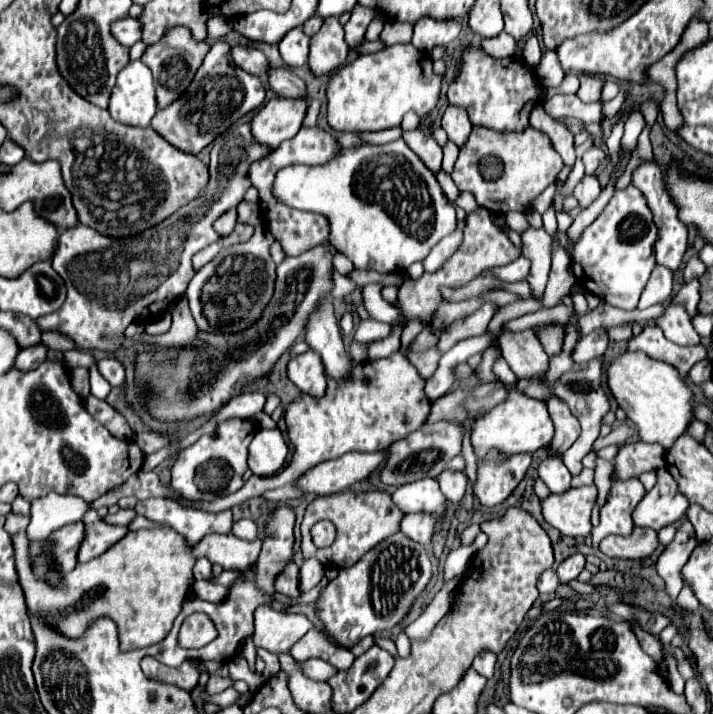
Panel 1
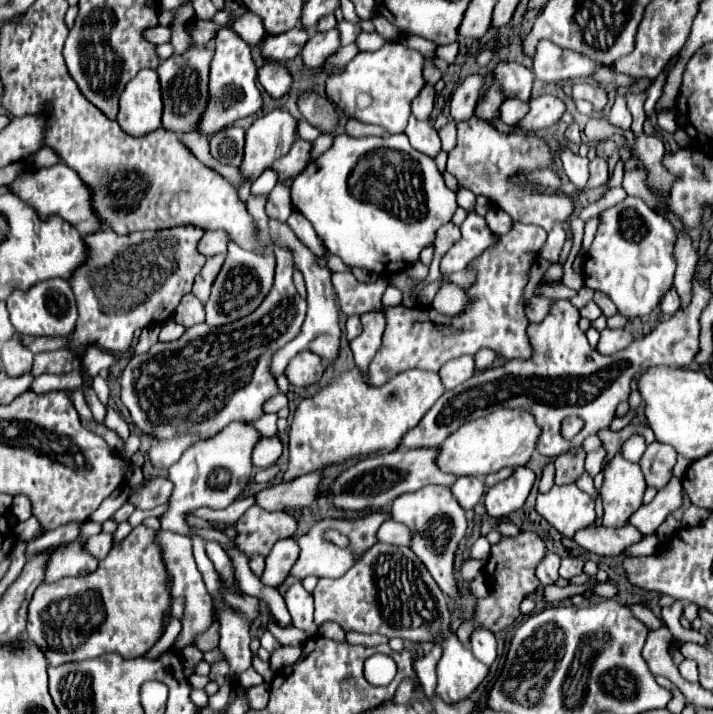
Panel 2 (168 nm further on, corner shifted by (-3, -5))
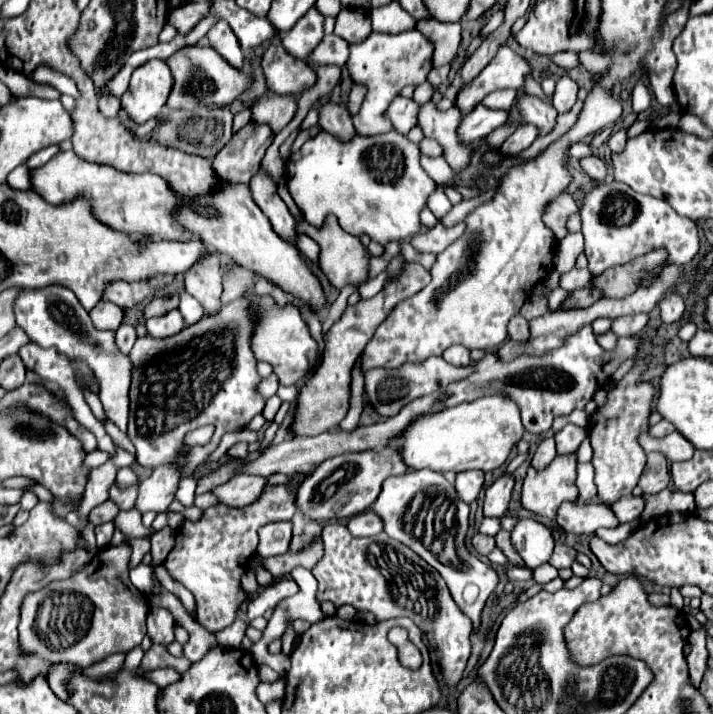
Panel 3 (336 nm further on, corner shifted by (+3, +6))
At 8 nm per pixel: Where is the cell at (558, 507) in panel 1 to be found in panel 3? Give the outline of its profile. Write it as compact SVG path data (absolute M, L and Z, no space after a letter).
M567 454L555 456L543 470L529 468L521 492L523 508L553 520L561 502L577 502L575 466L577 456Z

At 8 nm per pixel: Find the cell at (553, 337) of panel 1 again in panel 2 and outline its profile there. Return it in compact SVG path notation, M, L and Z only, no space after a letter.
M533 297L527 305L525 305L525 315L531 323L541 323L547 315L547 307L551 305L551 299L545 297Z

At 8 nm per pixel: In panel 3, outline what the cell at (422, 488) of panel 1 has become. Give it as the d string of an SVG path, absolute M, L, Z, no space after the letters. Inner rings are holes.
M409 470L401 476L385 480L381 494L373 502L371 510L383 520L383 530L393 538L417 552L427 564L441 572L447 582L457 606L479 624L481 610L489 594L497 588L501 576L493 566L481 562L465 546L465 536L469 530L469 506L455 492L455 486L445 480L443 474L433 470ZM449 514L449 524L445 516Z

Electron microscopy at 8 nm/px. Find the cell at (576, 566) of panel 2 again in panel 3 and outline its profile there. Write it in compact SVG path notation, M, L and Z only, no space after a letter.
M555 544L555 550L553 550L553 556L549 560L551 566L555 568L571 568L571 564L575 562L575 550L571 546L565 546L565 544Z

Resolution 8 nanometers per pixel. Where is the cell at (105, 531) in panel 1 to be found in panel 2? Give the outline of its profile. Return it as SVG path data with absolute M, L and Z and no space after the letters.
M77 537L75 541L61 545L53 551L47 565L45 583L53 583L63 577L87 575L95 571L95 567L97 567L97 559L85 549L85 537Z

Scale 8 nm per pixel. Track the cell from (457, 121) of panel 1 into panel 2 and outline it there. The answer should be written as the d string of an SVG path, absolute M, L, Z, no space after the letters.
M471 75L457 87L457 91L451 97L451 113L449 113L455 123L461 123L473 117L473 109L479 99L481 87L483 87L481 75Z

